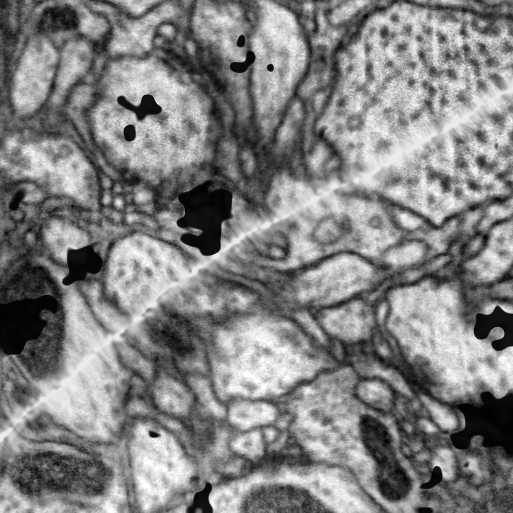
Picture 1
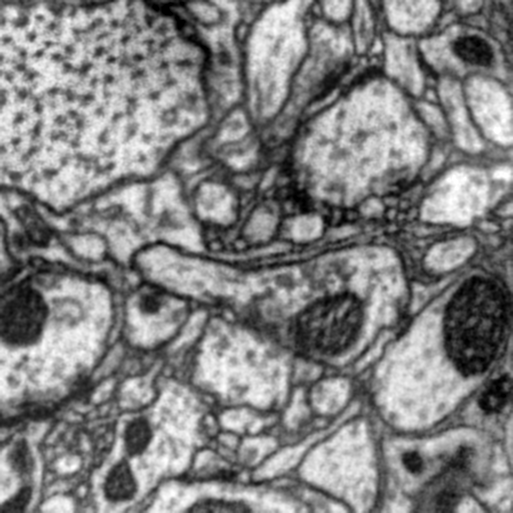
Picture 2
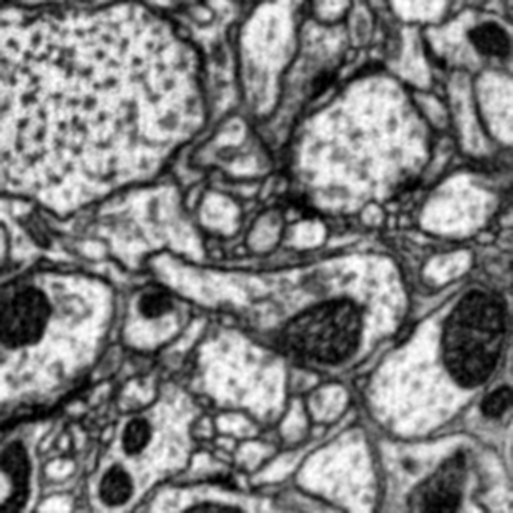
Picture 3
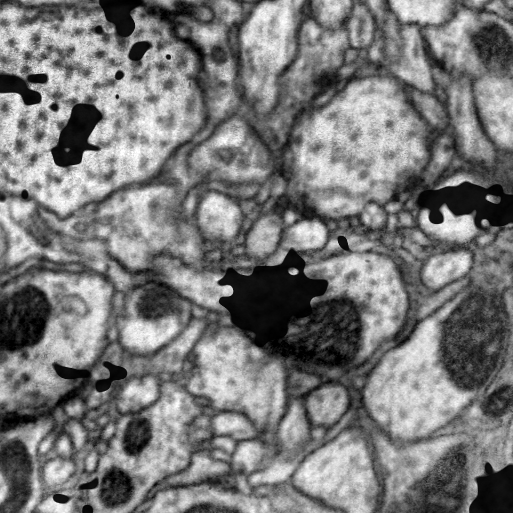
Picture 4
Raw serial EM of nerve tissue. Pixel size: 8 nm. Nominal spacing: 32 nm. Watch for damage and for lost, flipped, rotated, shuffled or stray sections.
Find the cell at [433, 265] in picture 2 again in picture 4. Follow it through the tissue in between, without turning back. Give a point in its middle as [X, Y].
[441, 270]

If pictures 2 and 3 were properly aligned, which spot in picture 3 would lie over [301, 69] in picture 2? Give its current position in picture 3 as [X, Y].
[293, 67]

